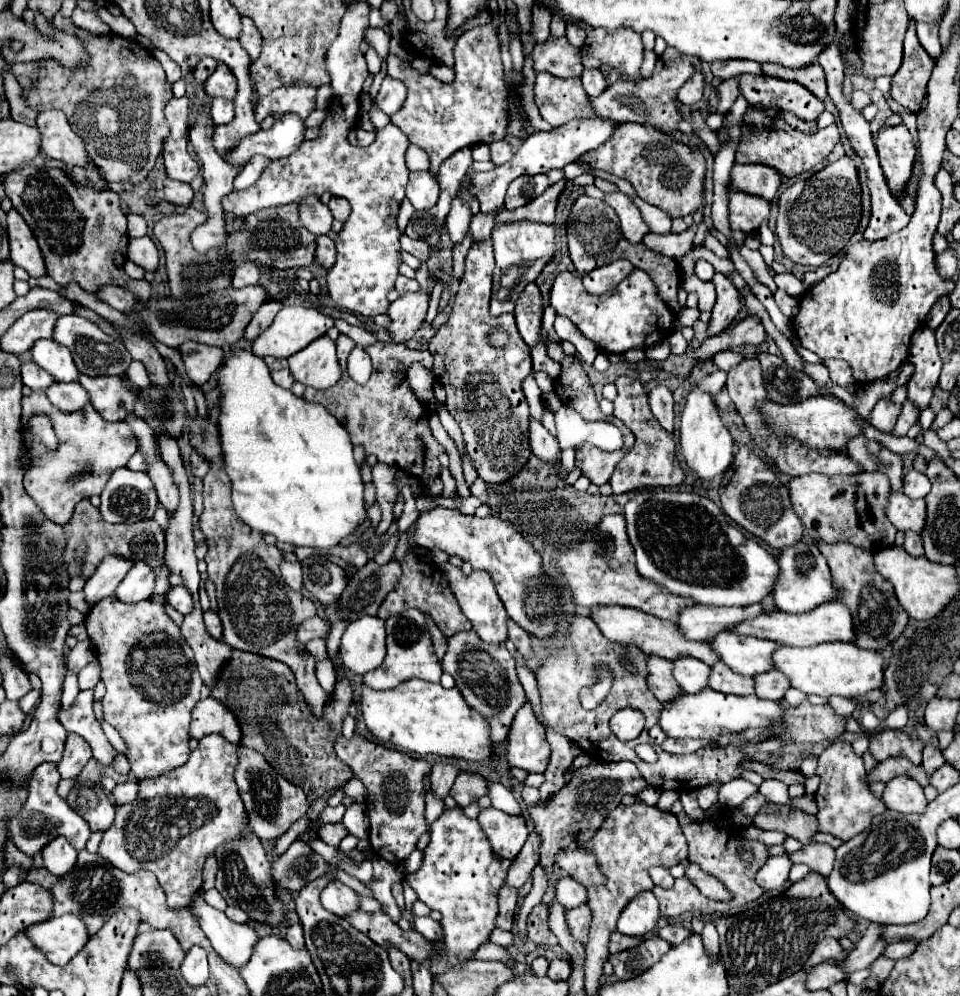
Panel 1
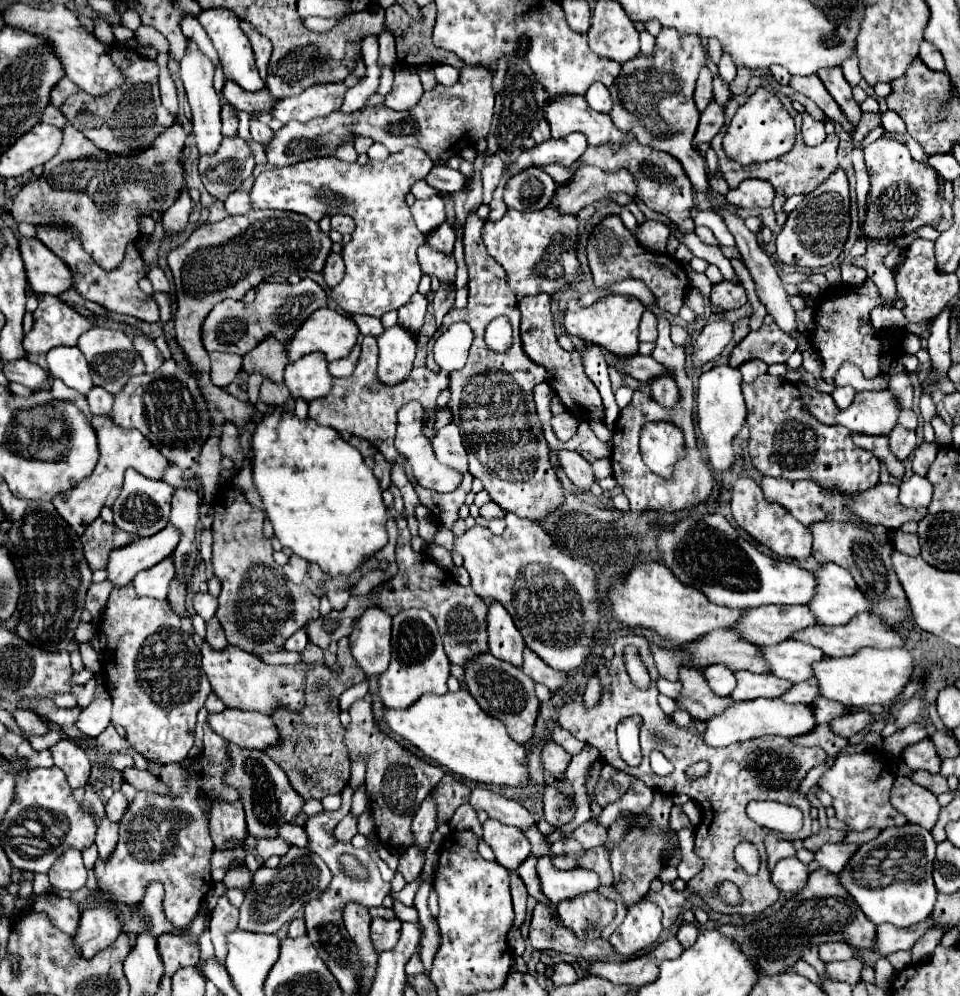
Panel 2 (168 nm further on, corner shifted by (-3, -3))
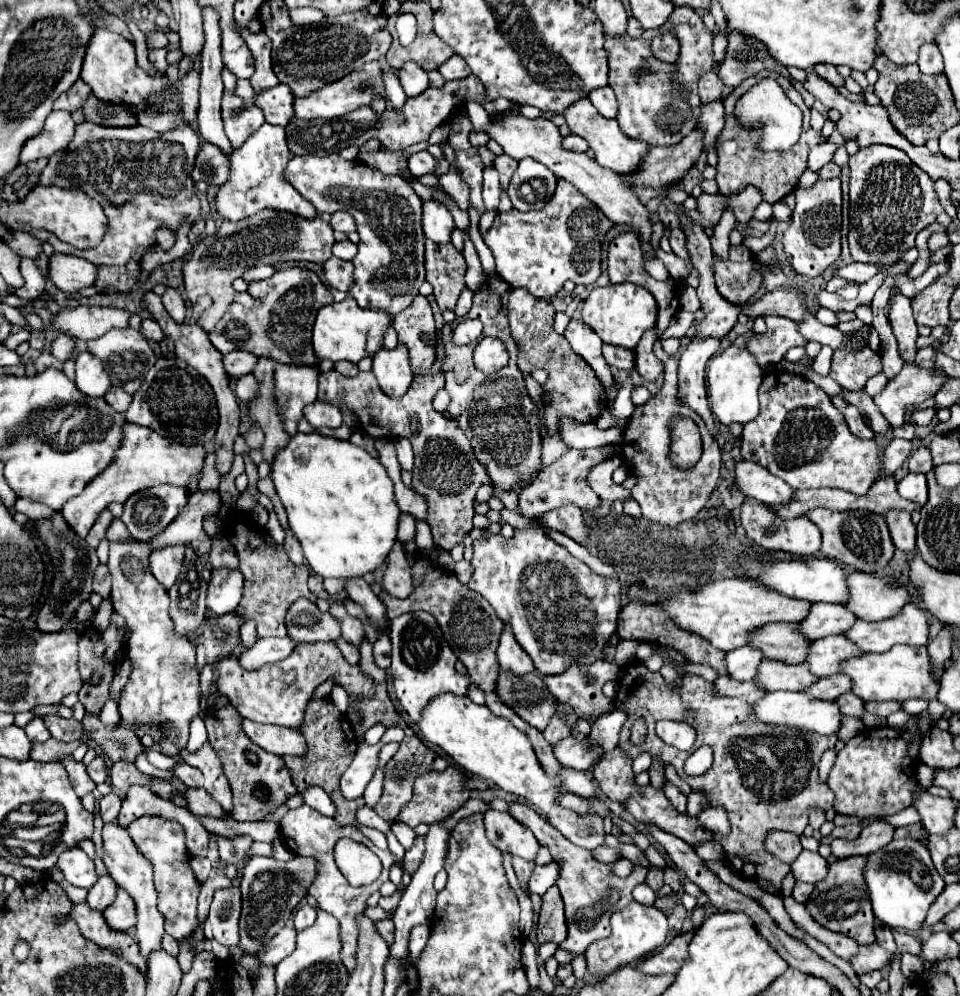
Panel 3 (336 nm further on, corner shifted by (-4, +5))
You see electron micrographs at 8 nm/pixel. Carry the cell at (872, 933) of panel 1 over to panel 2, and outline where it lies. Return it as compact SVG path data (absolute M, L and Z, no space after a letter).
M929 916L921 924L909 926L909 928L897 928L893 924L881 924L877 926L877 950L887 956L891 952L899 950L911 950L913 944L933 926L933 918Z

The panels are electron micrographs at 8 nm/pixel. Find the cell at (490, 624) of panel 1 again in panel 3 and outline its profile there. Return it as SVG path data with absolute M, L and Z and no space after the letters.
M506 624L504 630L502 630L496 654L498 654L498 664L504 670L510 670L514 674L530 674L530 672L534 672L534 664L532 664L530 656L526 656L524 648L514 640L510 624Z

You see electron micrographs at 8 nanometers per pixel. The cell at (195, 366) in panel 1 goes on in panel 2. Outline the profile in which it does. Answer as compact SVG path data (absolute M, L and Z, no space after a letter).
M211 352L211 380L215 386L225 388L235 380L239 370L243 368L243 358L237 354L221 354Z

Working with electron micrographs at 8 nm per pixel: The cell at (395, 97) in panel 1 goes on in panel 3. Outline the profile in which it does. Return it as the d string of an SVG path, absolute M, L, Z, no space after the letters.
M406 62L398 70L398 78L402 82L406 96L418 96L428 88L428 74L422 68L418 68L418 64L414 62Z

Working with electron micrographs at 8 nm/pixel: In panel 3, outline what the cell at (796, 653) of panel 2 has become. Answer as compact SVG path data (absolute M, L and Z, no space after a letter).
M826 636L808 644L806 664L816 676L830 676L838 674L838 664L842 660L858 654L862 654L862 650L854 648L854 644L850 644L844 636Z

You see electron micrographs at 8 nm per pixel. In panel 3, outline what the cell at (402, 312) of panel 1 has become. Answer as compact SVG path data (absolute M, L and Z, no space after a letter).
M398 344L392 350L380 348L374 356L372 372L378 378L382 392L386 392L392 398L402 396L414 378L408 348L404 344Z

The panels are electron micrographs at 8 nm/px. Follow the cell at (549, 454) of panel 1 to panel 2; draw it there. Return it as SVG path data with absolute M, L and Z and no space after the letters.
M557 452L559 456L559 468L569 476L569 480L581 490L581 492L589 492L595 476L591 470L591 464L577 452Z

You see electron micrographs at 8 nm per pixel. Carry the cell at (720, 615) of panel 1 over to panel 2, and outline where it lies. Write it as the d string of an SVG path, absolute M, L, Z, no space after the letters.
M759 606L743 614L735 630L739 630L745 640L767 646L785 642L795 632L813 624L819 624L819 620L807 606Z

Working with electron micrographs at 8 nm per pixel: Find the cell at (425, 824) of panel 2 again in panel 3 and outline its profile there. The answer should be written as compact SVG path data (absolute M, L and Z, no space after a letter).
M416 836L414 840L414 846L410 850L406 850L406 856L404 856L404 868L414 874L416 868L422 864L422 856L424 856L424 836Z

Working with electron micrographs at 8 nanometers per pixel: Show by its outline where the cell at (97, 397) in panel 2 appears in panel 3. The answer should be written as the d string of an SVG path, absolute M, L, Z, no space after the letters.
M112 386L112 388L104 394L104 400L106 400L106 402L108 402L116 412L126 412L126 408L130 406L132 396L130 396L130 394L126 394L122 388Z

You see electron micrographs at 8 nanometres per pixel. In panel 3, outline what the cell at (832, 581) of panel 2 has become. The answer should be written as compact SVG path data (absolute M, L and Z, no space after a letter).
M852 572L846 576L848 584L848 600L846 608L860 620L876 622L894 616L906 602L910 602L910 594L906 586L888 580L886 576L874 576L864 572Z

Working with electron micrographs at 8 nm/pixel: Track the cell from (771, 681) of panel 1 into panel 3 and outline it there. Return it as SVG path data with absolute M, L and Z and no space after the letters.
M842 674L824 676L824 678L818 678L804 692L810 694L810 696L814 696L814 698L818 698L818 700L836 700L840 694L850 692L850 682Z

